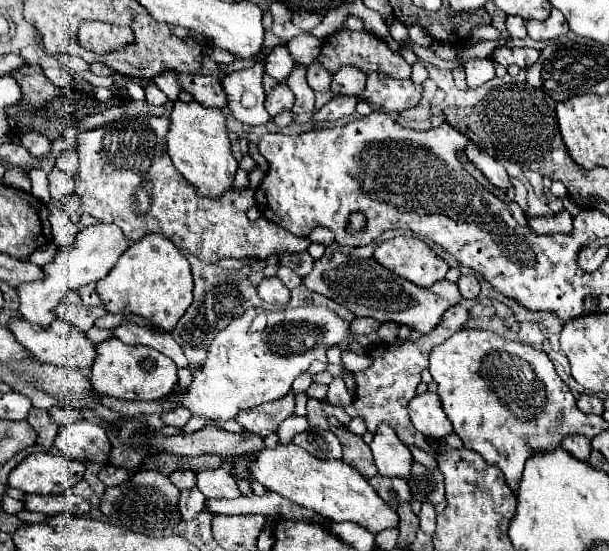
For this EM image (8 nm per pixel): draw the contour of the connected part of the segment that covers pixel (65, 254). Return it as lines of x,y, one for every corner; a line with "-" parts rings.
99,223
99,225
89,225
89,227
81,229
77,235
77,243
69,249
59,249
55,259
43,267
43,271
47,275
43,281
19,285
19,289
17,289
19,301
21,301
19,311
21,311
23,319
27,319
29,323
35,323
39,327
49,327
49,323
55,321
55,307
63,299
65,291
77,289
77,287
83,287
89,283
97,283
99,279
103,279
127,247
129,247
129,241
125,239
123,231
117,225

